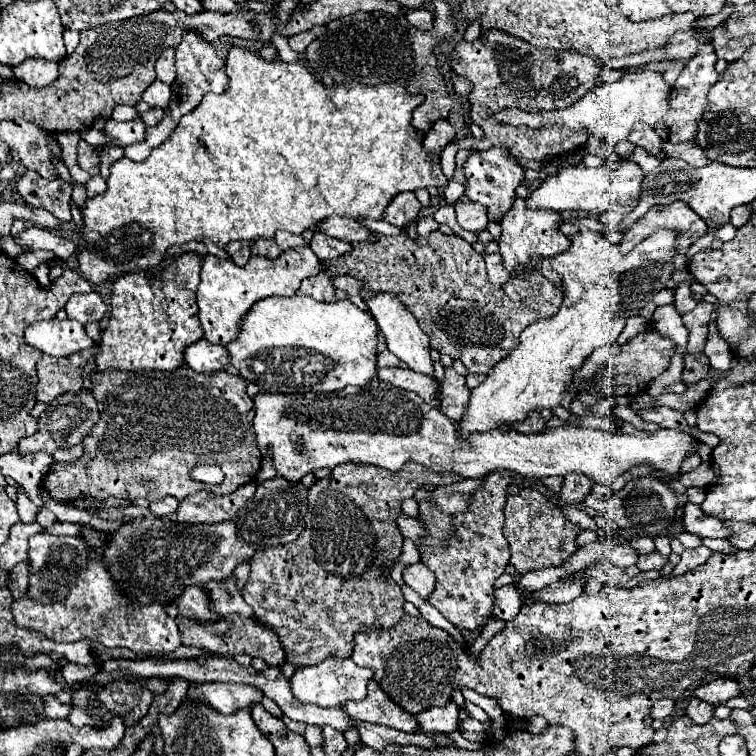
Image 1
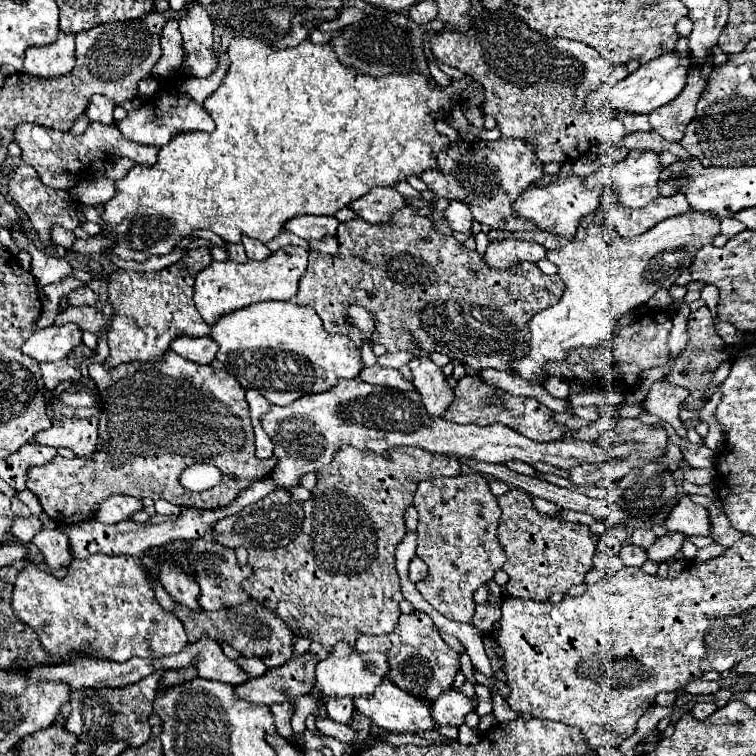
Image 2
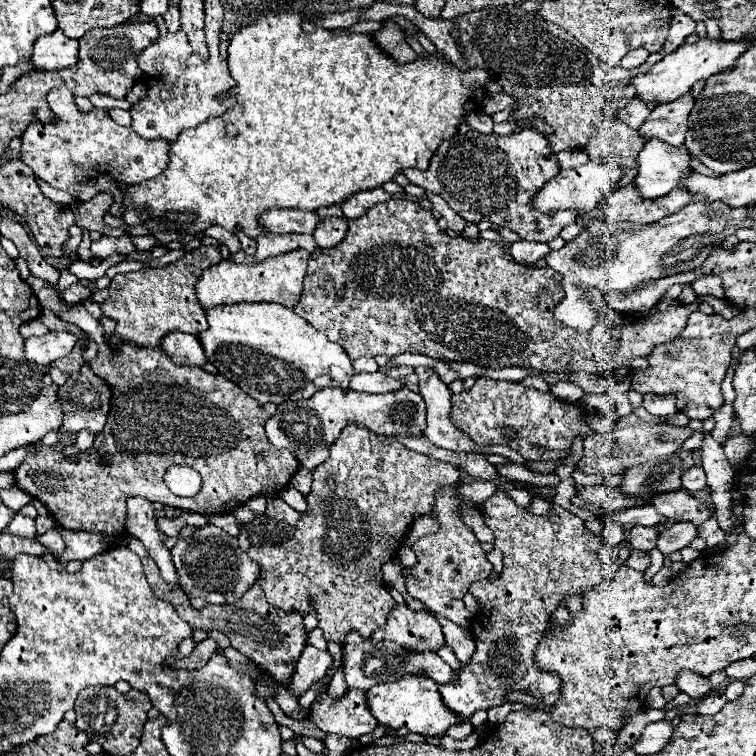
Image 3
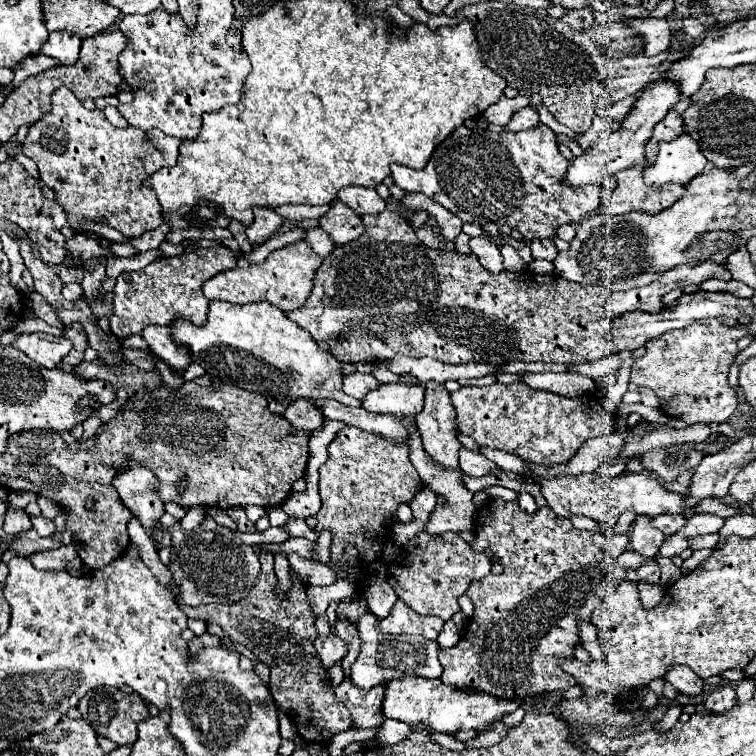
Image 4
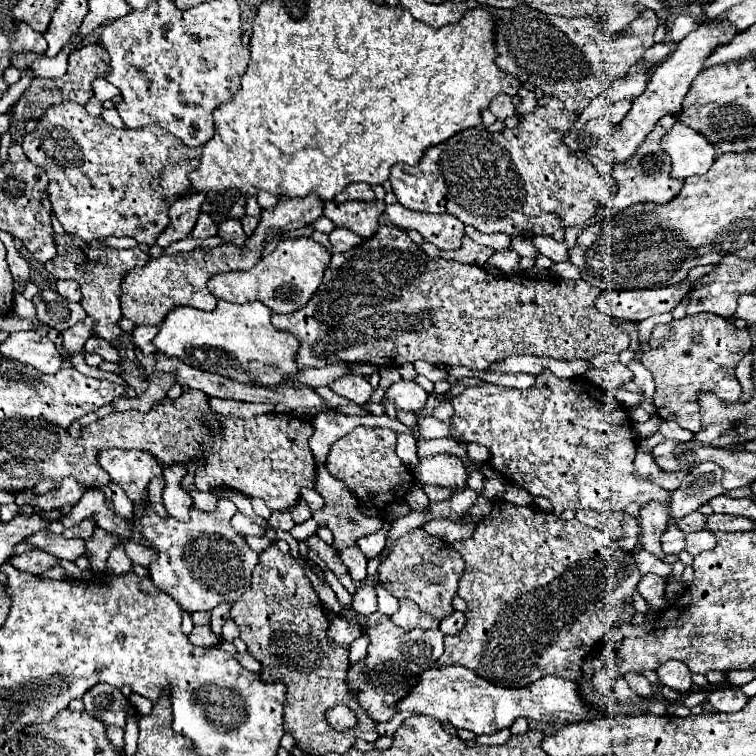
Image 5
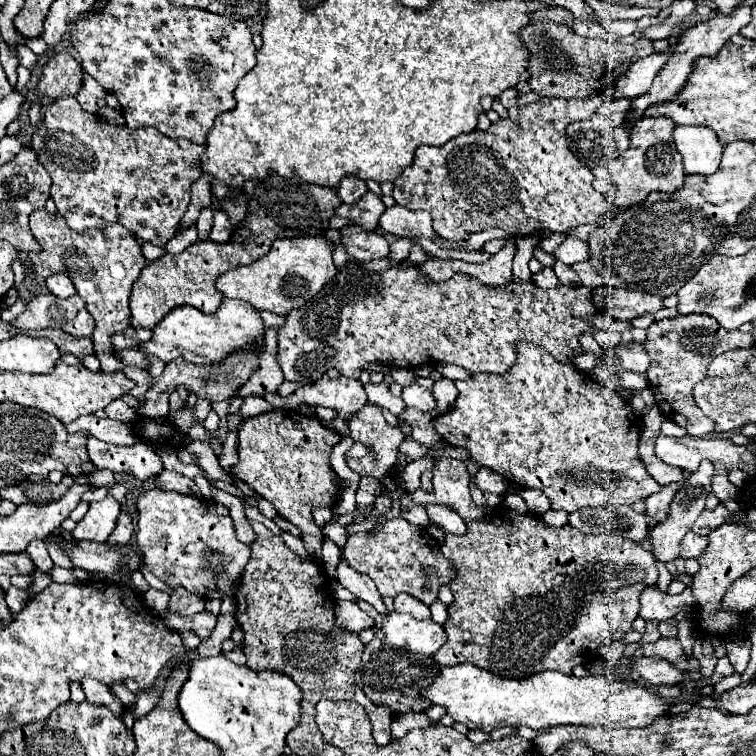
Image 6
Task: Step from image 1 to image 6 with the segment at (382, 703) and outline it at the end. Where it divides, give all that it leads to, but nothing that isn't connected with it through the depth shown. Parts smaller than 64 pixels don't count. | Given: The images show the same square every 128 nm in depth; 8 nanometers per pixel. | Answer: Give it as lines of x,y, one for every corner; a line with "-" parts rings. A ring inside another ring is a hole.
474,664
442,666
434,684
420,692
420,698
430,704
440,704
456,720
470,730
480,728
492,732
502,726
530,726
546,730
558,724
608,726
608,728
644,728
668,712
668,702
640,684
624,684
606,676
566,676
550,670
524,680
508,680
492,676

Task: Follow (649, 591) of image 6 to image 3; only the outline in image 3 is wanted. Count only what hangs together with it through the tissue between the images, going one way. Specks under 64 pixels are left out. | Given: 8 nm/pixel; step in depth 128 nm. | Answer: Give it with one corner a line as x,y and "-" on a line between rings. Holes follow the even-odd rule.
632,550
632,554
630,554
630,558
624,562
626,566
630,566
630,568
636,568
636,570
646,570
648,568
648,564
650,564
650,556
648,554
644,554
644,552
638,552
638,550

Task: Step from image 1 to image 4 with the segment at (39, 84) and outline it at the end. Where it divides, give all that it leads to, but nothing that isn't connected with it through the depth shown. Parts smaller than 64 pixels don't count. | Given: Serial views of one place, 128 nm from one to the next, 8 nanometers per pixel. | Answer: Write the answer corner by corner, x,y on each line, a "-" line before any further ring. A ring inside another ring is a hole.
52,32
48,42
42,44
40,52
44,56
50,56
54,60
58,60
60,64
74,64
78,60
78,52
80,52
80,38
72,36
68,32

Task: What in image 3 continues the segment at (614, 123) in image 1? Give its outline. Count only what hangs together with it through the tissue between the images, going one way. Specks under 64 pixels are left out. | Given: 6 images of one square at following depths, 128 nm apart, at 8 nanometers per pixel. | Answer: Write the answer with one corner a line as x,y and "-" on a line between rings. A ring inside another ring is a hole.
698,40
696,44
682,44
674,52
666,54
660,62
656,62
646,74
640,74
632,78
630,86
636,90
636,98
642,100
646,106
656,106
664,102
672,102
680,96
684,96
698,80
704,80
712,76
714,72
730,68
736,58
748,50
750,42
740,40
740,42
726,42
726,40

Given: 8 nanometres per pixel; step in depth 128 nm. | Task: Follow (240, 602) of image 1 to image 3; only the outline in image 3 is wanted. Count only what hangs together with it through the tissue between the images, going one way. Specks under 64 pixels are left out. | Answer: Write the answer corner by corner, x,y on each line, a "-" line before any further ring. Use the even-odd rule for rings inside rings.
202,526
190,538
178,540
172,548
172,560
176,564
182,590
188,594
190,604
200,610
206,604
234,604
256,582
260,566
238,548
238,540
218,526

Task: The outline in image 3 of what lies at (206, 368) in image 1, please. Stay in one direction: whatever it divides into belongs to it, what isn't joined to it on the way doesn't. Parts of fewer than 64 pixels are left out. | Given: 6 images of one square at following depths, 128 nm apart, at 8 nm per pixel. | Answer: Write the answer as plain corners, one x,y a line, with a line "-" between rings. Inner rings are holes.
170,332
164,336
164,344
160,344
176,364
196,364
202,366
208,362
204,348
200,346
198,336
184,334
184,332

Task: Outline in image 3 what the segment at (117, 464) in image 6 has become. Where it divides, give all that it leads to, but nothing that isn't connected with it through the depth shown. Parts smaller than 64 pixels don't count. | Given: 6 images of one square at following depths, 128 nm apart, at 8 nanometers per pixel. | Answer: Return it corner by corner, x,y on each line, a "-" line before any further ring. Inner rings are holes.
130,498
128,500
128,514
126,514
126,532
138,540
142,540
144,548
152,556
152,560
158,564
160,576
170,586
180,586
170,550
164,546
160,532
156,528
154,520
154,506
152,502
144,498

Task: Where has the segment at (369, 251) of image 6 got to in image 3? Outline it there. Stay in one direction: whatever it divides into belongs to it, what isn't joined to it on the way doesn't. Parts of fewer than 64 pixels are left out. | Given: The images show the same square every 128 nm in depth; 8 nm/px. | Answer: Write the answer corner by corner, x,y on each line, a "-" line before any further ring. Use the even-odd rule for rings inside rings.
264,234
264,236
258,236
258,252
256,252
256,256
248,256
248,254
244,254
240,250
238,254
232,254
230,260
236,262
236,264
262,262
262,260
266,260
270,256
280,256
284,252
298,250
298,248
314,252
316,250
314,238
304,236
304,234

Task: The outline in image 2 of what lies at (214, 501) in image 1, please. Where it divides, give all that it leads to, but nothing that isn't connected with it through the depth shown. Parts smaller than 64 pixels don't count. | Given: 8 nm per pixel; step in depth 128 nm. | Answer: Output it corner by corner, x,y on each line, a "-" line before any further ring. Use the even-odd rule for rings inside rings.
264,478
258,480
256,484
250,484
248,488
244,488
236,500
224,508
192,508
186,506
182,508
182,512
178,516
160,516
154,514
148,522
144,524
136,524
136,522
118,522
112,526
94,522
94,520
84,520
80,524
70,524
64,526
62,532
68,534
70,544
72,544
72,552
74,558
88,558
92,554
108,554
108,556
122,556
122,554
130,554
130,556
140,556
144,550
148,550
150,546
162,546
174,540
196,540
196,538
204,538
208,532
212,532
212,528
216,526
218,520
232,516
236,512
240,512
244,506
264,498
272,488
276,488
276,482
272,478

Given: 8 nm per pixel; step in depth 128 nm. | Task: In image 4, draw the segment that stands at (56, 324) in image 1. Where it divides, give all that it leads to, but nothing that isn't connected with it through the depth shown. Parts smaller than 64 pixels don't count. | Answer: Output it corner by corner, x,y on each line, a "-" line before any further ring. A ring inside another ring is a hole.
36,332
36,334
18,336
12,346
26,352
36,364
44,368
56,368
62,356
66,356
68,350
72,348
72,342
64,336
44,336

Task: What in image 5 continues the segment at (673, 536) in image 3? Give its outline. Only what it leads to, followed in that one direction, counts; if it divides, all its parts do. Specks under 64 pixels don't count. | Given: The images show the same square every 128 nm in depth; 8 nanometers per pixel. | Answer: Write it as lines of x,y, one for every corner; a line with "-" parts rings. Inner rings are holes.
710,514
706,518
706,530
708,532
738,532
738,530
752,530
752,520
742,516
730,516
730,514

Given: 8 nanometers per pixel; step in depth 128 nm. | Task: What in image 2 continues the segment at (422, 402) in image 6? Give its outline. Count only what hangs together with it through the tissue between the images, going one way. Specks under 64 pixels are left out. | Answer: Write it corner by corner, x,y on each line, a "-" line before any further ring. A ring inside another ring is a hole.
340,380
340,384
322,394
302,396
288,406
270,406
270,410
260,418
264,432
274,440
274,456
278,460
272,470
272,480
278,486
294,488
300,486
300,478
306,472
320,470
330,464
334,454
342,444
354,446
358,450
368,450
378,456
388,458
392,448
416,446
430,454
444,456
462,456
468,460
506,464
510,460
520,460
526,464
546,462
560,470
572,470
580,464
600,464
610,458
626,458
636,448
636,442
620,444
610,450
600,448
596,442
586,442
566,434
554,442
536,442
516,430
494,424
494,426
476,426
476,424
456,424
444,418
426,414
422,396
418,392
402,392
394,388
366,384
362,380

